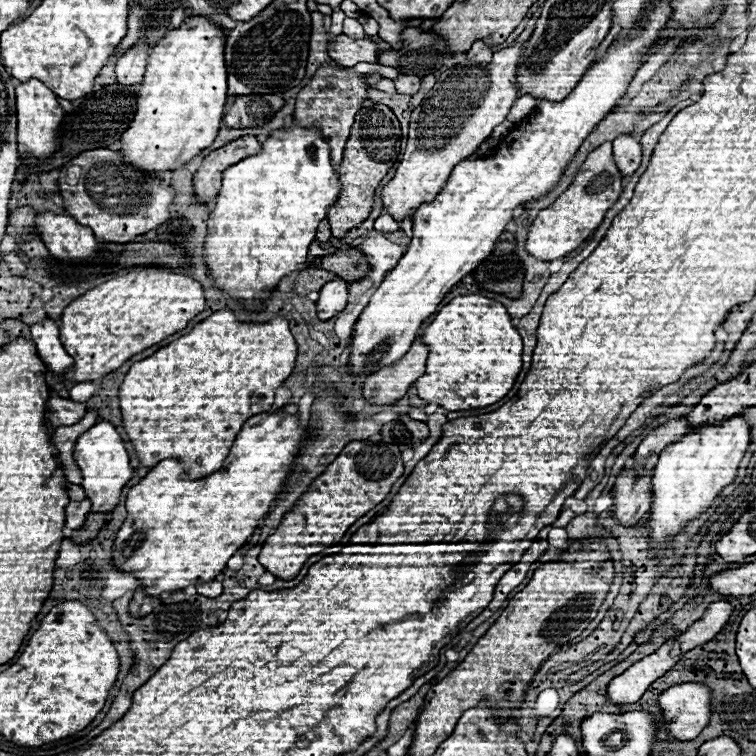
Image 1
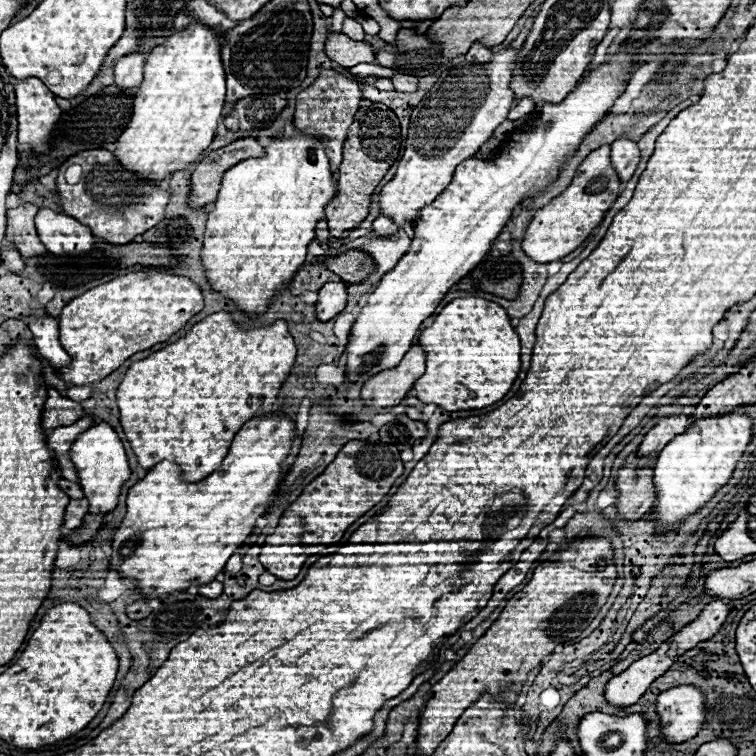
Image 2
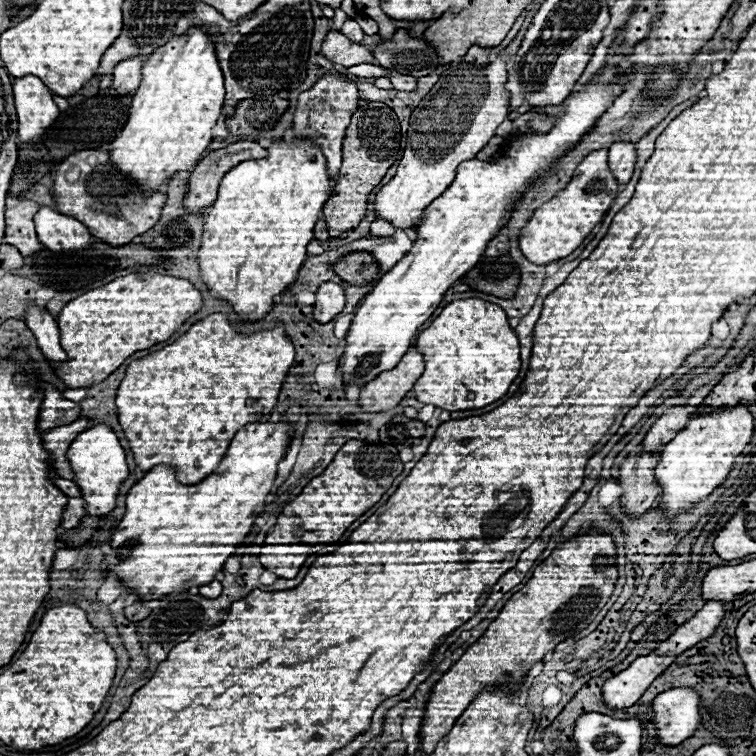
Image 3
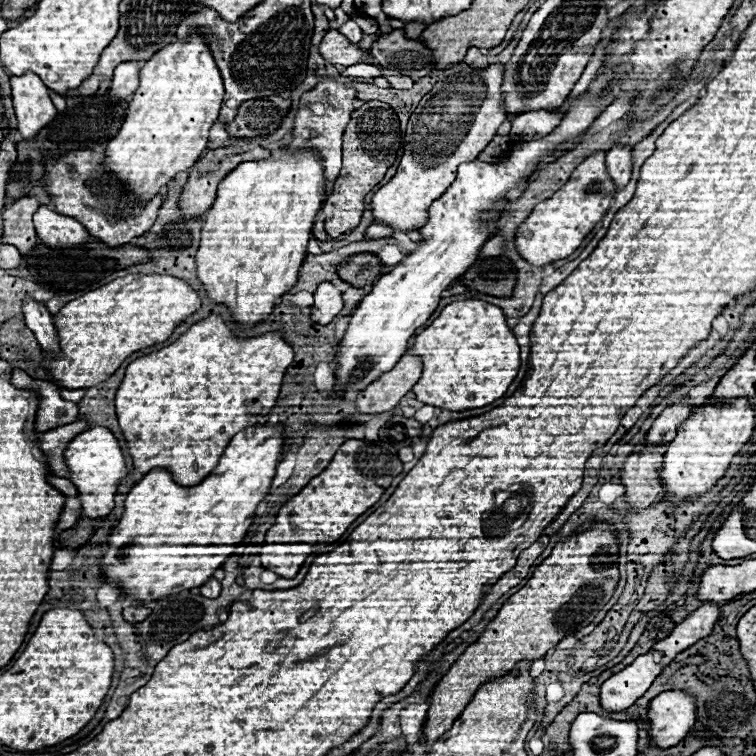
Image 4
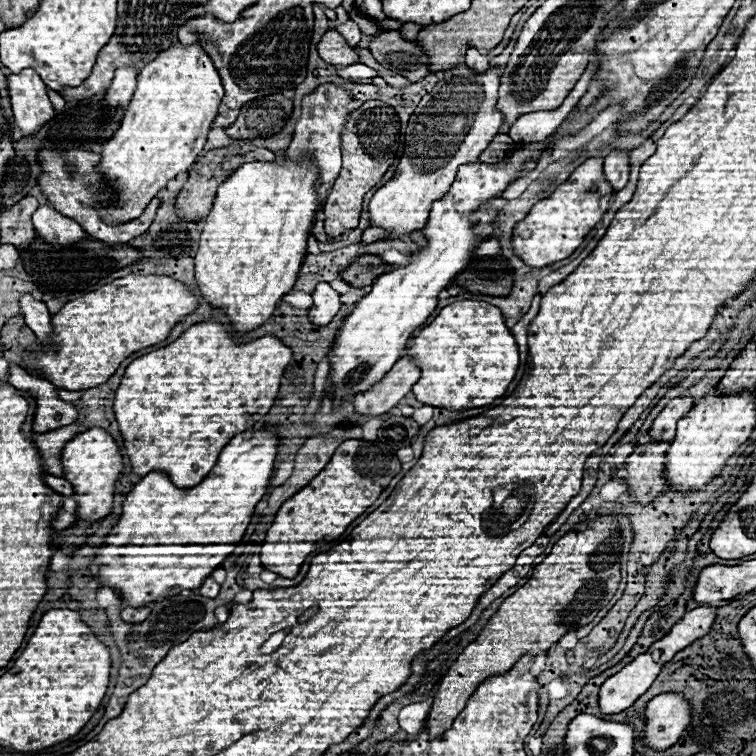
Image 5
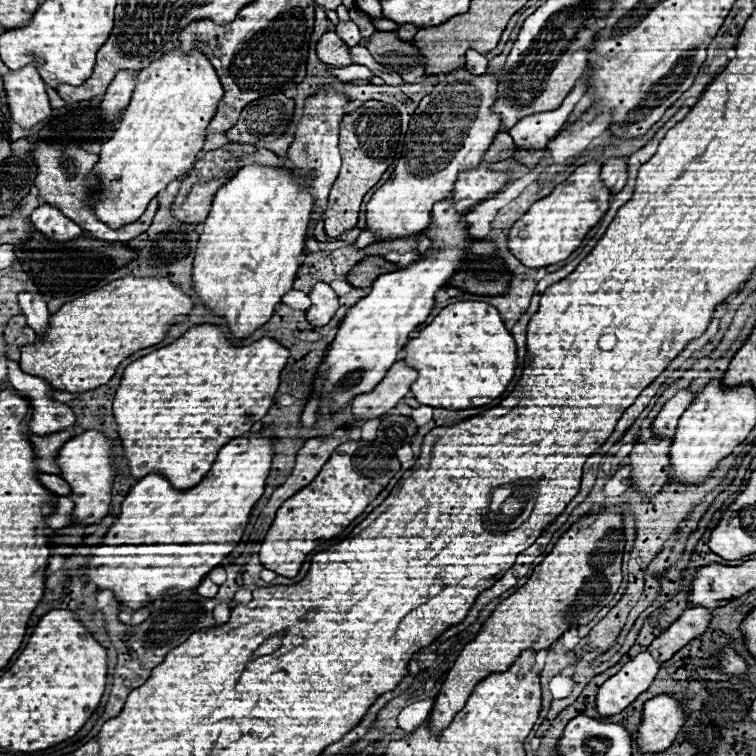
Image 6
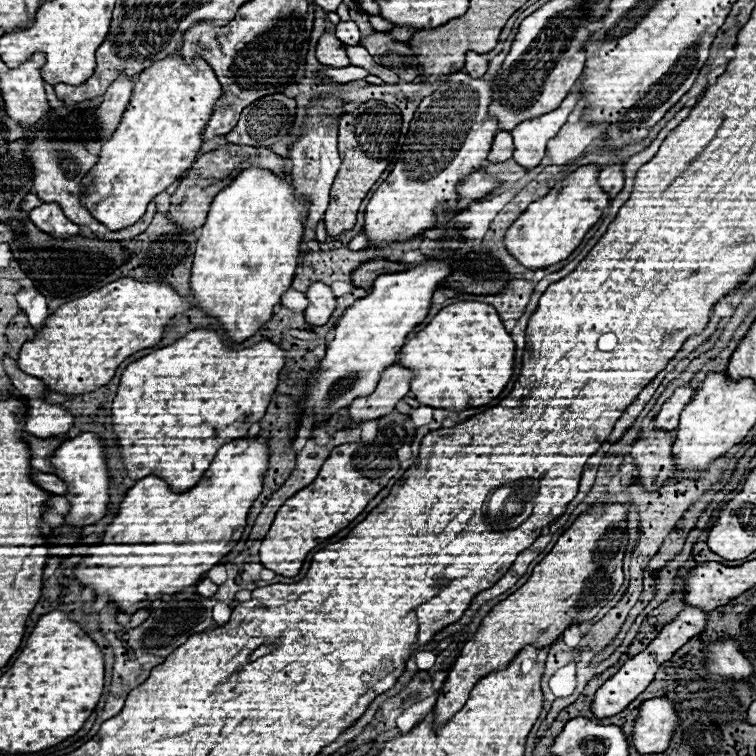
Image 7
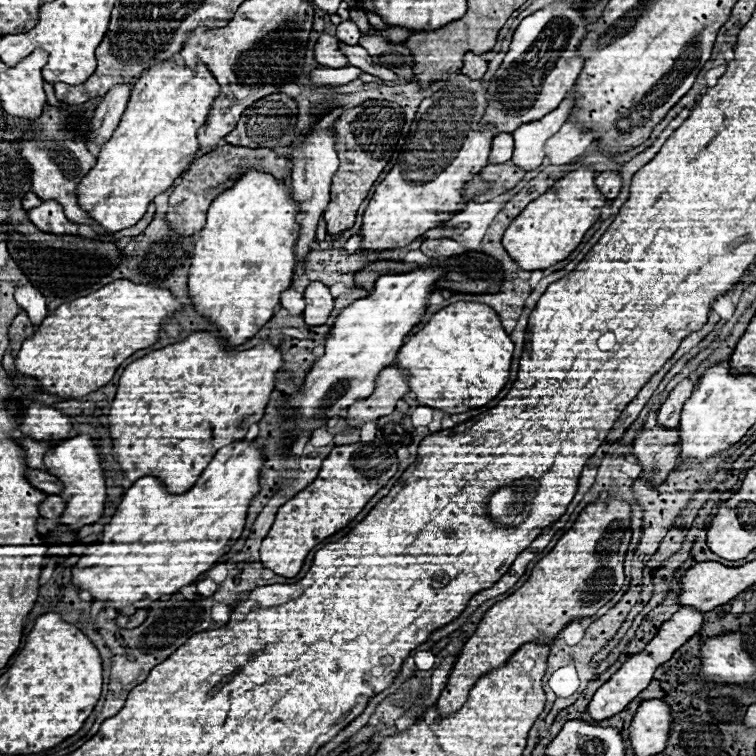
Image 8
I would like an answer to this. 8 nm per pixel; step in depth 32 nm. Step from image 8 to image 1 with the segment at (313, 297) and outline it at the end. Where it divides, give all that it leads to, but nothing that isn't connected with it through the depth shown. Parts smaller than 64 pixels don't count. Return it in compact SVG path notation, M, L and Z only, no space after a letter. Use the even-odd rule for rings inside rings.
M338 278L324 284L320 290L320 300L316 304L320 320L330 320L340 314L348 304L348 282Z

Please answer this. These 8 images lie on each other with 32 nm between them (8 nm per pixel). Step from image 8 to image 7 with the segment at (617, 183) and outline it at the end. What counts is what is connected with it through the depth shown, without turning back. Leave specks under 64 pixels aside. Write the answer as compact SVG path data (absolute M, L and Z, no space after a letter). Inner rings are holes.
M624 162L606 166L600 172L600 184L604 184L604 188L608 188L608 196L614 198L620 192L620 188L624 186Z

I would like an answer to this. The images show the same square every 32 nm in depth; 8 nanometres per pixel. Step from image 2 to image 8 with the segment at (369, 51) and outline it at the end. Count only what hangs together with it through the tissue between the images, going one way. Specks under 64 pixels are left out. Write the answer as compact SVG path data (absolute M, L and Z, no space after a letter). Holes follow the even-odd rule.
M322 34L318 38L316 48L314 48L314 56L316 56L316 60L322 66L330 66L330 68L344 68L344 66L348 66L346 56L338 48L336 36L330 36L330 34Z

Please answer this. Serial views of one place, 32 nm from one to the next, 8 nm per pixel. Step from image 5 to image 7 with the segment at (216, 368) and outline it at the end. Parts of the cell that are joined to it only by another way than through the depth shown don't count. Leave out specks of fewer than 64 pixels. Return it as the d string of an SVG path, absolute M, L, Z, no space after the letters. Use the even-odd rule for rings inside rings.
M196 328L170 346L126 366L112 404L114 434L118 448L132 480L156 474L168 482L174 492L184 492L198 484L210 468L220 446L248 434L254 422L260 422L278 386L278 372L284 368L286 350L270 340L262 340L250 348L234 350L218 330Z

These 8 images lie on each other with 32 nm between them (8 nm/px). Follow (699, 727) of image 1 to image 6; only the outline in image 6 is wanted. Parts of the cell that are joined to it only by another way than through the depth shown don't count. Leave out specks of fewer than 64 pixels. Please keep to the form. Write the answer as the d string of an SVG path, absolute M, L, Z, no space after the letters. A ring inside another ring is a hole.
M660 694L644 704L636 744L642 752L664 752L672 746L686 720L688 716L682 700L670 694Z

